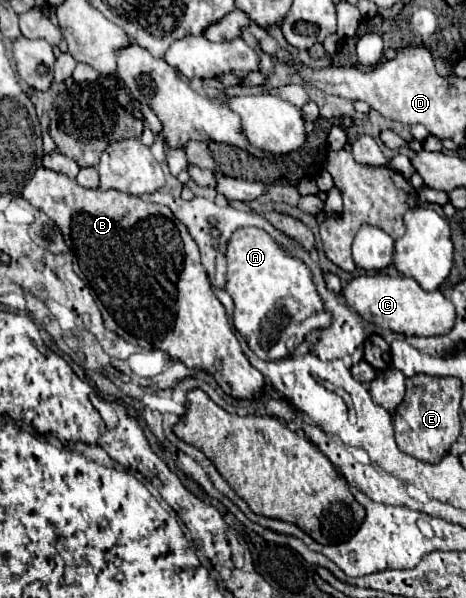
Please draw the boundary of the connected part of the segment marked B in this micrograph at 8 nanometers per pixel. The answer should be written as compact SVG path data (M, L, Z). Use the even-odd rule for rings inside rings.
M38 166L32 180L22 190L22 198L38 210L46 212L60 228L66 246L70 246L74 260L80 268L80 278L88 284L98 302L104 324L130 344L142 348L156 348L172 354L188 368L212 374L216 384L232 398L258 400L272 386L266 376L258 372L244 356L234 328L226 316L224 306L214 296L208 274L200 262L200 252L188 230L174 218L168 206L144 202L138 196L128 196L118 190L88 190L76 180L64 178L54 170Z

